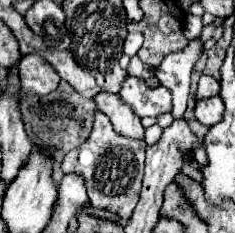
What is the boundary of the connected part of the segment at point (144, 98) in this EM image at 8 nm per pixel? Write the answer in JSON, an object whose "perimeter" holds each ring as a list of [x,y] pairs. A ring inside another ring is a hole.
{"perimeter":[[[127,77],[119,95],[133,107],[133,111],[137,111],[139,117],[159,117],[173,109],[171,91],[167,87],[159,85],[157,89],[149,89],[145,81],[137,77]]]}

